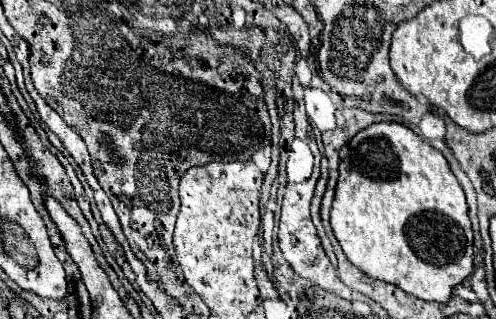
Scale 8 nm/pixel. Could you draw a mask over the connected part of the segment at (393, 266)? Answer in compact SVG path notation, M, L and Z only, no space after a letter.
M384 121L384 123L376 123L370 125L362 131L358 131L352 141L348 143L348 157L344 157L340 161L340 177L338 177L338 185L336 185L336 195L334 195L334 203L332 203L332 211L330 211L330 225L332 231L344 251L344 255L348 257L348 261L352 265L356 265L360 271L364 271L368 277L372 279L380 279L386 283L392 283L396 287L400 287L402 291L406 291L408 295L414 295L418 299L424 301L438 301L438 303L446 303L452 297L452 289L456 285L460 285L472 271L472 259L474 259L474 251L472 251L472 227L470 227L470 219L468 219L468 205L466 205L466 197L464 191L460 187L460 183L456 181L456 177L452 175L444 155L440 151L436 151L430 143L426 143L424 139L420 139L410 127L396 123L396 121Z

